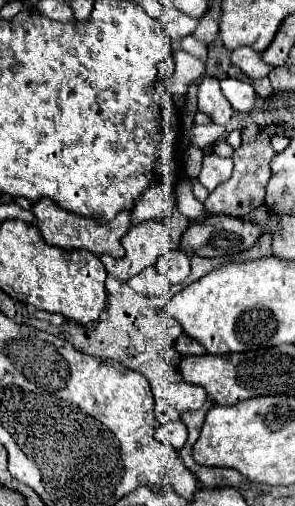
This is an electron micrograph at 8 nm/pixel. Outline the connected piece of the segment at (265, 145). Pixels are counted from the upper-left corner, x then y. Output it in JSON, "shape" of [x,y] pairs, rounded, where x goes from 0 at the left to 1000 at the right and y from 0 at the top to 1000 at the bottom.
{"shape":[[[844,231],[837,247],[817,259],[817,291],[790,298],[783,314],[790,314],[790,346],[776,358],[763,358],[756,366],[742,366],[702,393],[695,393],[695,417],[702,425],[722,421],[756,421],[756,425],[783,425],[783,429],[837,429],[858,413],[871,413],[878,405],[892,405],[898,397],[898,374],[905,362],[919,354],[919,330],[912,318],[932,306],[925,291],[919,291],[919,275],[912,267]]]}

